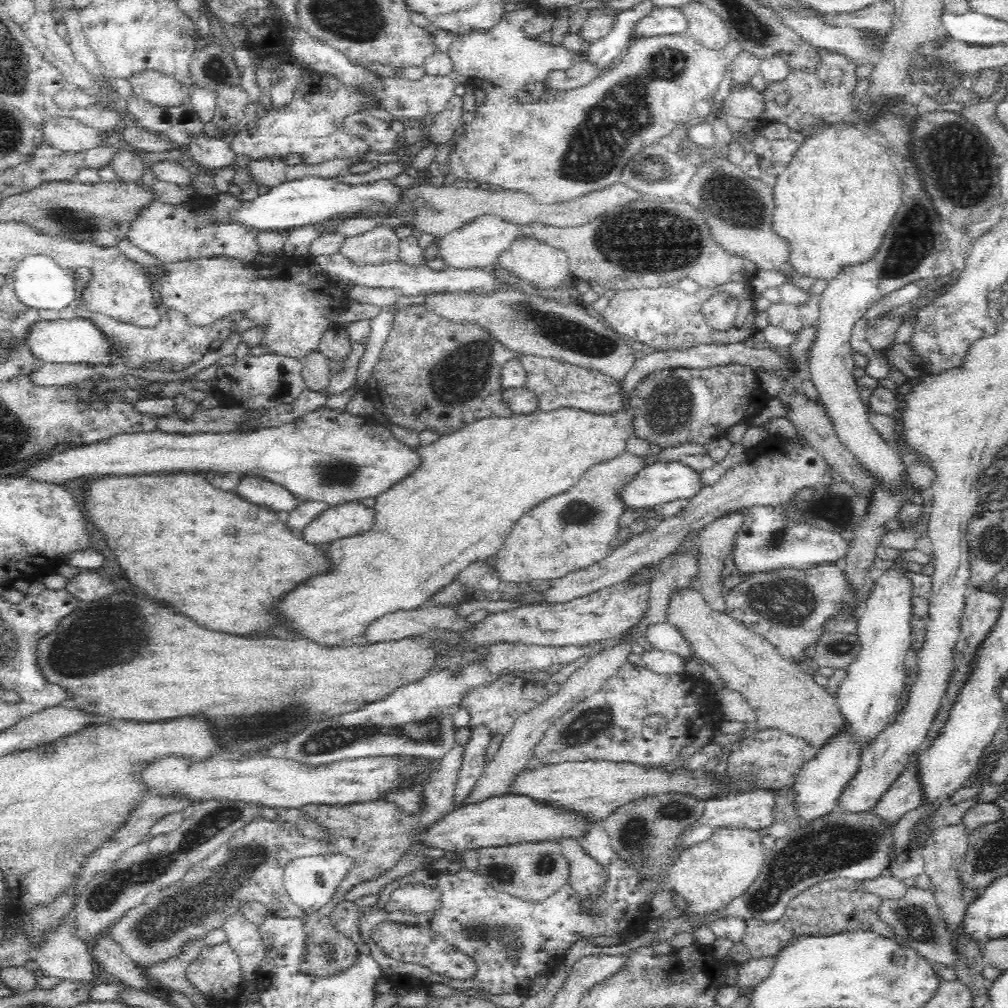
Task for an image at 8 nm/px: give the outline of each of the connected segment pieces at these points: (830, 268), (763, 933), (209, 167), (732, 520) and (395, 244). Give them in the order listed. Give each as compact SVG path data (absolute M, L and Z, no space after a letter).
M852 123L842 124L826 124L824 127L818 128L816 132L805 138L792 157L792 161L786 166L780 166L774 171L777 183L773 188L773 201L775 202L775 209L773 210L773 229L778 236L787 239L792 245L792 259L790 259L789 270L794 276L806 275L813 278L826 279L829 281L836 278L836 275L846 265L852 265L872 258L879 250L880 244L884 239L885 230L890 226L898 207L902 202L903 188L899 172L893 167L888 155L888 148L883 142L876 142L864 134L862 128L858 128Z
M839 877L822 881L797 894L788 903L786 912L780 920L773 923L756 919L744 920L746 929L741 941L748 948L750 958L758 960L764 957L775 957L778 951L796 936L823 937L864 931L894 940L896 934L892 932L892 929L872 913L872 910L876 910L876 906L880 904L880 900L881 897L864 892L858 882L850 878Z
M208 135L196 138L189 146L189 157L196 166L212 173L231 167L237 154L229 146L229 138L213 139Z
M736 513L724 518L719 518L712 524L703 526L703 529L698 533L699 548L698 548L698 569L699 574L697 583L700 595L708 602L708 605L720 613L726 610L726 591L724 586L725 580L722 580L722 572L724 572L724 560L731 553L733 539L737 531L740 530L743 521L743 513Z
M378 224L368 232L344 239L339 253L360 265L392 263L399 259L399 240L394 230Z

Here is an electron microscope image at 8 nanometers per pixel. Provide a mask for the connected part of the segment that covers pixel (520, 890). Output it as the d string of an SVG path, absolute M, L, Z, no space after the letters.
M526 840L477 850L476 873L494 890L508 891L528 899L547 898L561 883L569 881L568 861L554 840Z

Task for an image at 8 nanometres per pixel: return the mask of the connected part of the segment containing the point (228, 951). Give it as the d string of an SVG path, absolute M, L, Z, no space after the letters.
M227 941L214 946L204 945L200 954L188 964L185 975L188 983L204 999L204 1003L212 1007L216 1006L216 1002L222 1002L226 1006L237 1005L242 994L241 988L246 984L246 981L242 980L239 958Z

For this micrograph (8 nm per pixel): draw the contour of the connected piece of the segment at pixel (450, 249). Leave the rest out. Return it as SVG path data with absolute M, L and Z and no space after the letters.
M482 215L475 218L472 222L464 224L456 230L444 234L439 241L438 259L450 268L466 269L480 268L491 269L500 254L508 249L512 242L519 236L519 228L496 215Z

